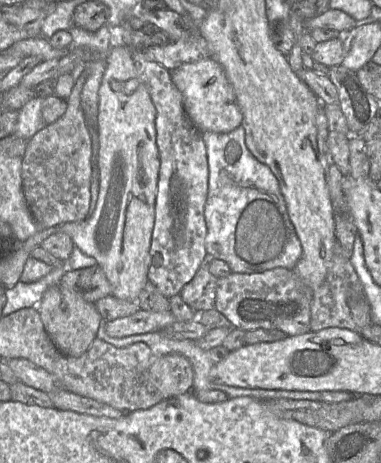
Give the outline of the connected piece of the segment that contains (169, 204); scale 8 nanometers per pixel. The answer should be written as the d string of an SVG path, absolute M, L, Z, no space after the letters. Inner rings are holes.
M126 19L121 28L122 43L133 51L135 68L147 86L156 108L156 143L160 158L155 222L152 232L148 281L166 298L178 295L202 264L208 260L205 239L207 227L204 207L208 190L208 161L203 132L186 114L183 98L171 80L171 72L159 63L145 58L130 45L131 29Z

